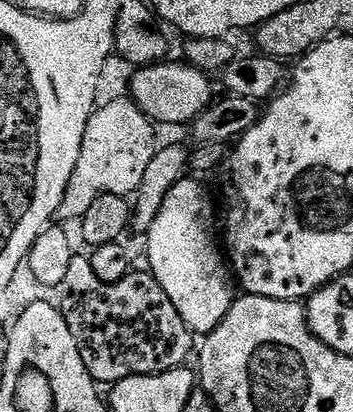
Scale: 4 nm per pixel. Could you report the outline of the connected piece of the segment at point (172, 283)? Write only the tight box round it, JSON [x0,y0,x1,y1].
[146,179,236,335]

